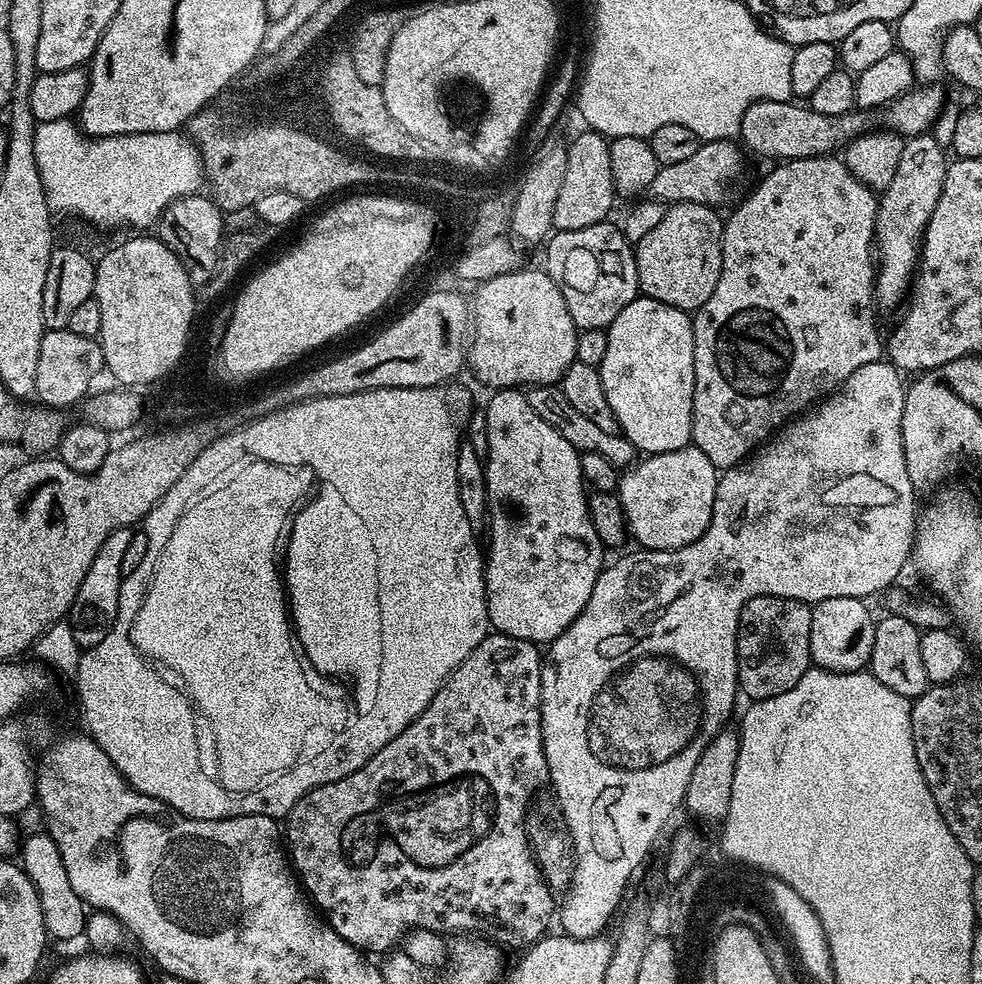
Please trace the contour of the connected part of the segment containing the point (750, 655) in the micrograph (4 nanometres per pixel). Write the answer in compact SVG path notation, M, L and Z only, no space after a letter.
M757 596L746 602L740 615L740 629L736 639L738 658L738 688L755 702L786 694L790 686L806 674L812 664L810 654L810 622L812 608L805 601L782 596Z

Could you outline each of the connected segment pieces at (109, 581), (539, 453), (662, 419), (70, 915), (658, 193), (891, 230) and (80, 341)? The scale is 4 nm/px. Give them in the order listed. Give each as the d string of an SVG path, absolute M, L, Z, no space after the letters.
M120 527L111 532L109 538L102 542L101 549L94 556L90 569L78 588L71 610L68 615L68 623L74 630L74 640L80 648L93 648L109 634L117 623L118 602L120 601L121 586L124 581L122 572L123 555L133 537L134 530L131 527Z
M502 388L491 393L492 397L488 400L488 409L484 412L484 436L488 439L488 456L484 460L484 481L488 491L488 518L486 521L486 563L484 565L484 589L486 590L486 602L488 603L488 622L489 625L499 635L509 636L510 638L522 638L526 642L537 646L547 646L553 640L557 640L565 630L569 628L586 610L586 602L590 602L590 594L594 594L594 586L598 582L600 573L605 567L606 549L604 543L594 534L594 522L590 522L588 513L588 497L580 465L580 453L550 422L546 422L530 407L527 395L523 391L514 388Z
M640 294L606 331L606 358L600 363L600 377L622 435L640 454L657 456L689 447L694 406L692 316Z
M40 830L29 837L26 836L20 846L20 865L31 878L38 890L39 902L42 905L43 926L51 939L79 939L87 924L88 912L83 900L78 898L74 886L67 877L66 866L58 852L57 844L45 831Z
M709 140L701 143L694 155L685 158L683 162L661 164L658 174L654 174L654 182L650 189L653 200L667 202L668 204L681 204L694 202L709 206L720 206L728 196L728 187L740 168L741 149L735 148L732 140Z
M931 134L909 136L905 139L902 158L898 161L898 171L890 186L879 197L876 206L876 239L875 251L878 253L878 283L876 285L876 302L881 309L903 305L906 293L910 288L910 281L918 267L920 246L924 239L924 231L934 214L934 206L938 206L938 198L942 194L942 182L946 182L946 170L949 161L944 160L946 149L938 146Z
M67 328L45 331L42 346L38 350L38 378L35 399L41 405L65 410L71 404L79 405L89 395L92 379L104 368L104 355L99 339L82 338Z

